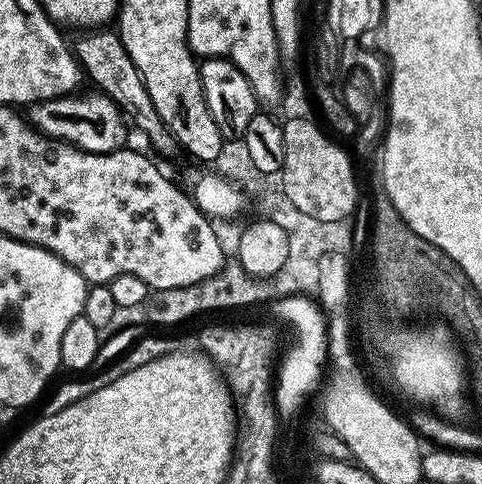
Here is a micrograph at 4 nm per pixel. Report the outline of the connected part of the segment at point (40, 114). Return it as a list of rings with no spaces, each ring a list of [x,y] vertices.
[[[57,97],[55,101],[39,101],[29,106],[28,121],[39,133],[56,141],[83,149],[85,153],[115,153],[127,144],[123,110],[109,97]]]

